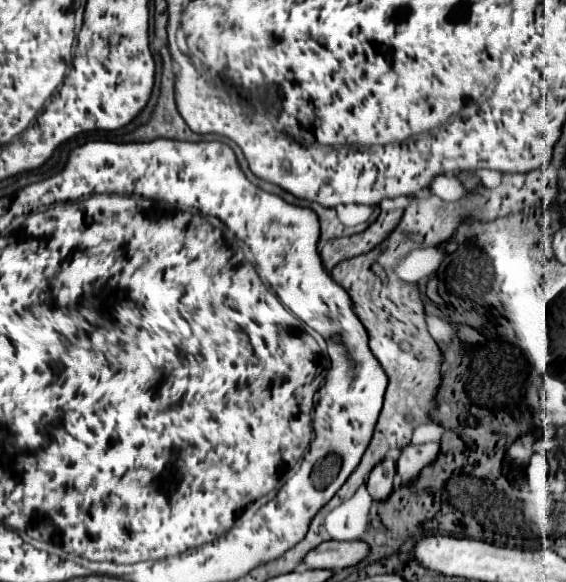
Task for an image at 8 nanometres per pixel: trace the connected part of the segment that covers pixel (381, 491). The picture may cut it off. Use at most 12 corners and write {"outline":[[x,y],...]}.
{"outline":[[393,459],[371,469],[367,489],[373,499],[389,497],[395,475]]}

